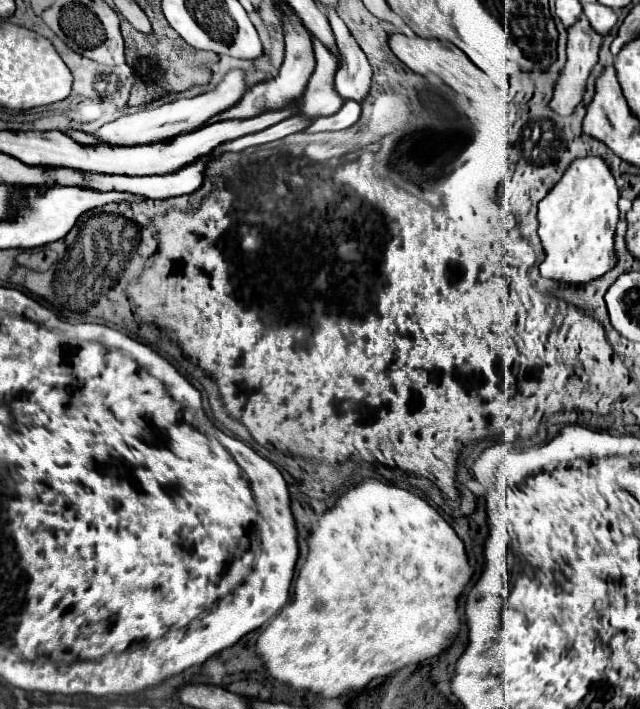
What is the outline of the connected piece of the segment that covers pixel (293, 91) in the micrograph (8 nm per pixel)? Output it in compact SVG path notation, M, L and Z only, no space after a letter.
M287 13L281 19L289 21L289 25L283 25L285 27L285 59L283 59L283 65L279 69L279 75L273 77L273 79L267 79L267 81L261 81L261 83L249 87L237 105L233 105L231 109L227 109L223 113L217 113L215 117L211 117L201 127L207 127L207 125L219 123L219 121L229 121L229 119L247 119L247 117L251 119L251 117L257 117L257 115L267 113L267 111L283 109L285 105L297 101L303 95L303 89L307 87L307 81L309 81L309 77L311 77L313 69L315 69L315 57L313 57L311 37L303 29L303 25L299 25L299 19L295 19L291 13Z

